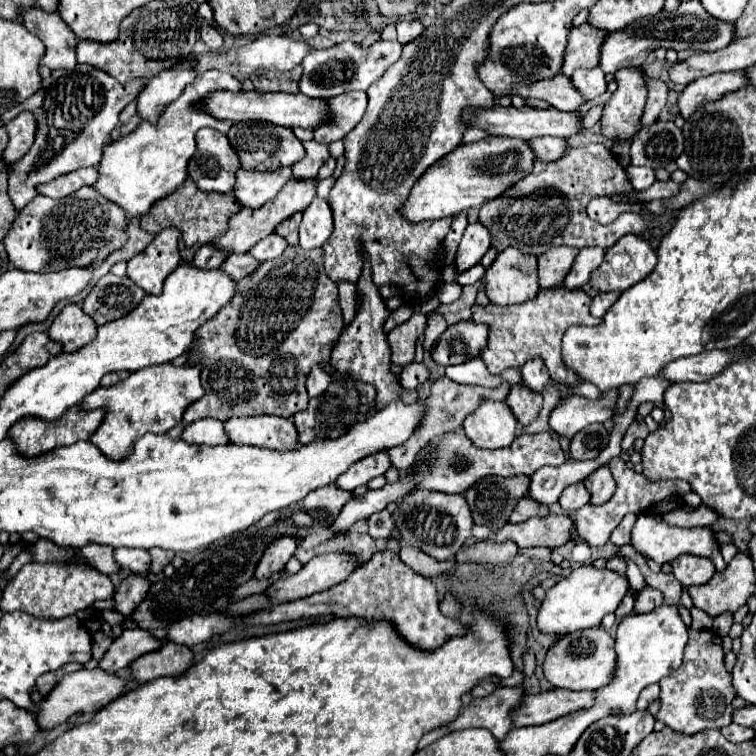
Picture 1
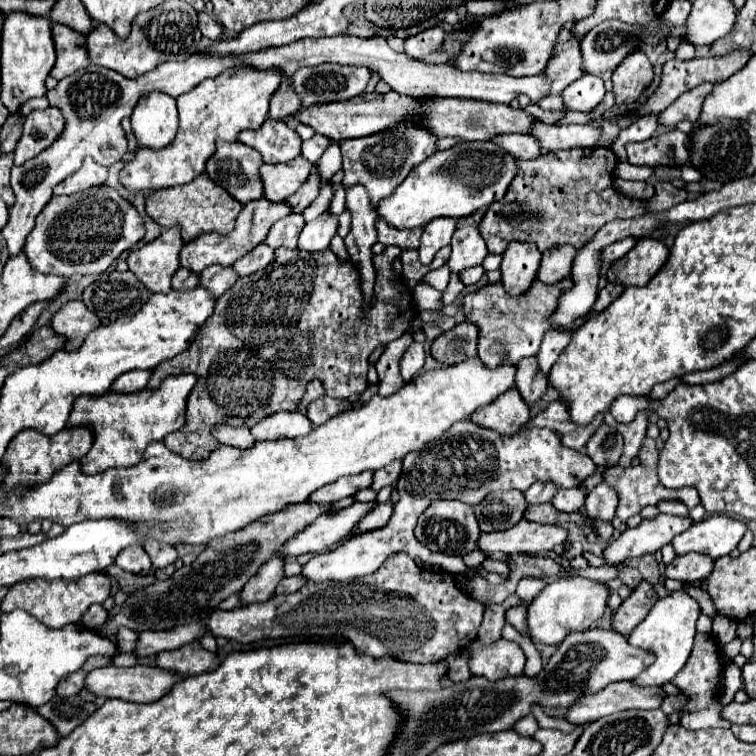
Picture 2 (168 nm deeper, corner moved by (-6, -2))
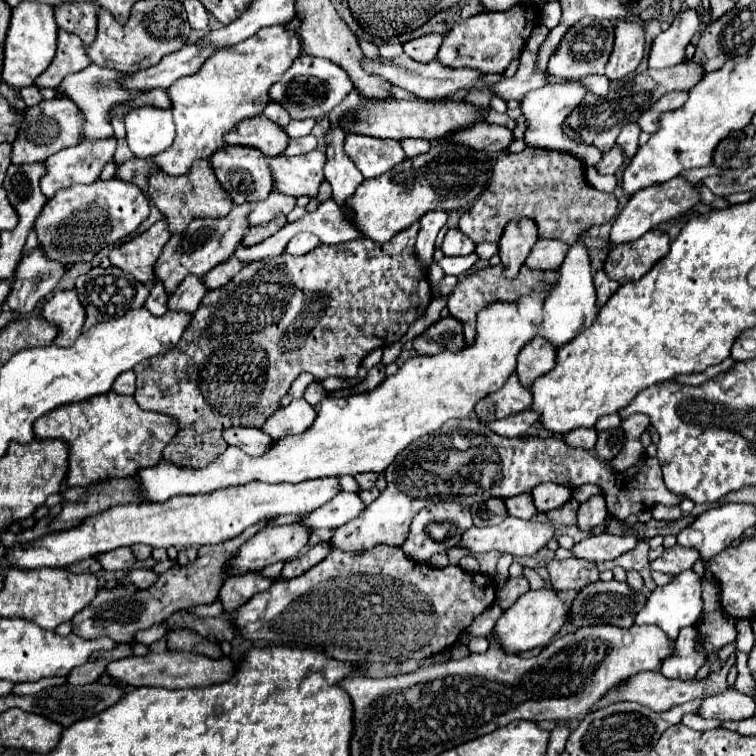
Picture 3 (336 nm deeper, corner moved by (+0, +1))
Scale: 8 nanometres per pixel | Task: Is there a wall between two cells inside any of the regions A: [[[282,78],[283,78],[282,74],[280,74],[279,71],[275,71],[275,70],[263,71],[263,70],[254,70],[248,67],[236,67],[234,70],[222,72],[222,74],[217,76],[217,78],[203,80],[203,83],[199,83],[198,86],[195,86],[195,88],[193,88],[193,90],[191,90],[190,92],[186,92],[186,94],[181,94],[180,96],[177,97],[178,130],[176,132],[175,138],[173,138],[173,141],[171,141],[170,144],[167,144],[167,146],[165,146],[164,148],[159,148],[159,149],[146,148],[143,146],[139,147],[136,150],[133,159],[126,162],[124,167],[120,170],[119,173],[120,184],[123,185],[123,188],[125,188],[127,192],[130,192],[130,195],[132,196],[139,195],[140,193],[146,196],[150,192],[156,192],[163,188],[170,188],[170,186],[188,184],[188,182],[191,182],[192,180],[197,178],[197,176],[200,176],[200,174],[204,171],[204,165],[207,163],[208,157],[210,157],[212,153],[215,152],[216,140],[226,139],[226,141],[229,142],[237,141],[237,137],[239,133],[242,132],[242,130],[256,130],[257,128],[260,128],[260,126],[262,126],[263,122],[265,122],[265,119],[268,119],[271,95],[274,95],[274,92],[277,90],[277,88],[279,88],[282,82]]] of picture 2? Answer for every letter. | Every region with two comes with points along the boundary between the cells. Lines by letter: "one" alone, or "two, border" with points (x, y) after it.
A: one

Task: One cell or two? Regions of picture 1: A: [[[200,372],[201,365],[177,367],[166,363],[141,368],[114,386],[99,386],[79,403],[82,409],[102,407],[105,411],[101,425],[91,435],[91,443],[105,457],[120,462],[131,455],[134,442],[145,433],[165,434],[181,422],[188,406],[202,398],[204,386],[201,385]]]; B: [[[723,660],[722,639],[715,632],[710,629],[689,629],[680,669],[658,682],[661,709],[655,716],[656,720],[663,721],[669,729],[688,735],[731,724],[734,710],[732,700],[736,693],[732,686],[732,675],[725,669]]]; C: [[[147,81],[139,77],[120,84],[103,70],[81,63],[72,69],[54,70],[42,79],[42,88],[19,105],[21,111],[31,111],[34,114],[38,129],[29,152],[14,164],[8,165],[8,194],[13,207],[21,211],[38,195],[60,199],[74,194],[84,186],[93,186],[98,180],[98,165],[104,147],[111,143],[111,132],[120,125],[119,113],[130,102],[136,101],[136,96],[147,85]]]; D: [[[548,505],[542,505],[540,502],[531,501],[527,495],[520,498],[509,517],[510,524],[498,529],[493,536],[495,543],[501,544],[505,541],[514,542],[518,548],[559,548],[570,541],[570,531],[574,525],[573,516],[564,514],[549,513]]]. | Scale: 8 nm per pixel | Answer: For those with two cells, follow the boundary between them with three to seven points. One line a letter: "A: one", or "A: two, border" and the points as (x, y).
A: one
B: one
C: two, border (97, 167), (79, 167), (41, 183), (36, 188), (38, 194)
D: two, border (549, 514), (529, 517), (524, 521), (510, 523)

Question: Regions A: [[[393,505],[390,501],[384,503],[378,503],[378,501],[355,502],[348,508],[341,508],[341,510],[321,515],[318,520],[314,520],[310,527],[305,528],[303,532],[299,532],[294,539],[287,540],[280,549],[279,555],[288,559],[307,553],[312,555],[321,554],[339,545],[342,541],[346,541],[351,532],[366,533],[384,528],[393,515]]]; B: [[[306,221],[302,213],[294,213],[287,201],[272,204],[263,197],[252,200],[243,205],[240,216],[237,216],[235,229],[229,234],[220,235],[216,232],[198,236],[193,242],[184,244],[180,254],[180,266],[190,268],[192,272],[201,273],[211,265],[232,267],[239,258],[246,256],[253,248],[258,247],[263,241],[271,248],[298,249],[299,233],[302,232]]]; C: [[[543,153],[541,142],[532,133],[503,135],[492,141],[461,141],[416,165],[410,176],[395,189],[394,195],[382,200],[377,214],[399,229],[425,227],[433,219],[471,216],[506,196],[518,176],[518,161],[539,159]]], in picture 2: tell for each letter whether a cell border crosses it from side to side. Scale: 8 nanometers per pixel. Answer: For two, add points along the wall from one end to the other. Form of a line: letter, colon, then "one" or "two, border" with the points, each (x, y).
A: two, border (378, 503), (356, 524), (355, 531)
B: two, border (293, 213), (279, 219), (269, 229), (264, 241)
C: two, border (491, 141), (503, 147), (518, 160)

